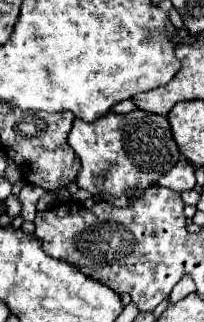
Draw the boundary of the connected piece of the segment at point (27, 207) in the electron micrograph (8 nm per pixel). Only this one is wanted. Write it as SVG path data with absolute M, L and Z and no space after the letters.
M30 183L20 191L20 201L22 201L22 213L20 215L24 217L25 221L34 221L37 213L36 204L42 193L46 193L46 189L34 187Z

